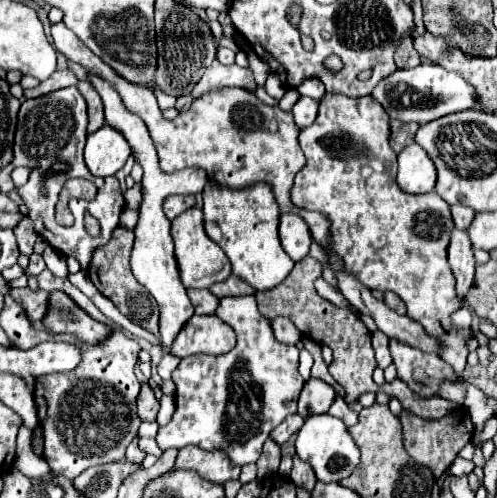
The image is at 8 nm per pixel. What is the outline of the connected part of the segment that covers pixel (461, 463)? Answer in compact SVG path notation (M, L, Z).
M457 458L451 468L449 468L449 474L451 476L467 476L471 470L475 468L475 464L471 460L463 460L463 458Z

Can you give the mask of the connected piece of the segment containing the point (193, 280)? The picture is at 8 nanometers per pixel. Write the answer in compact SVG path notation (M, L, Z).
M189 208L171 222L171 238L175 244L175 258L179 268L179 278L185 288L209 288L215 282L225 280L231 274L231 262L225 252L205 234L203 230L203 210Z

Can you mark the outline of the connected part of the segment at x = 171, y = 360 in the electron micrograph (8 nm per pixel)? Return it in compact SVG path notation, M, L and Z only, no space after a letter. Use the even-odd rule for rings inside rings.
M165 354L163 360L159 362L159 368L157 368L159 376L161 376L163 380L171 380L171 374L173 374L173 370L177 368L177 364L179 364L179 358L175 358L175 356L171 356L171 354Z

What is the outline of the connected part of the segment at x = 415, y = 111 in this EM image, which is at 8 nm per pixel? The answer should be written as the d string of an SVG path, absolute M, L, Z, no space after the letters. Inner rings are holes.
M423 62L415 68L393 72L373 90L373 98L383 104L383 108L387 110L391 118L397 118L401 122L425 124L429 120L435 120L453 112L481 110L475 88L457 72L447 72L445 68L433 62Z

